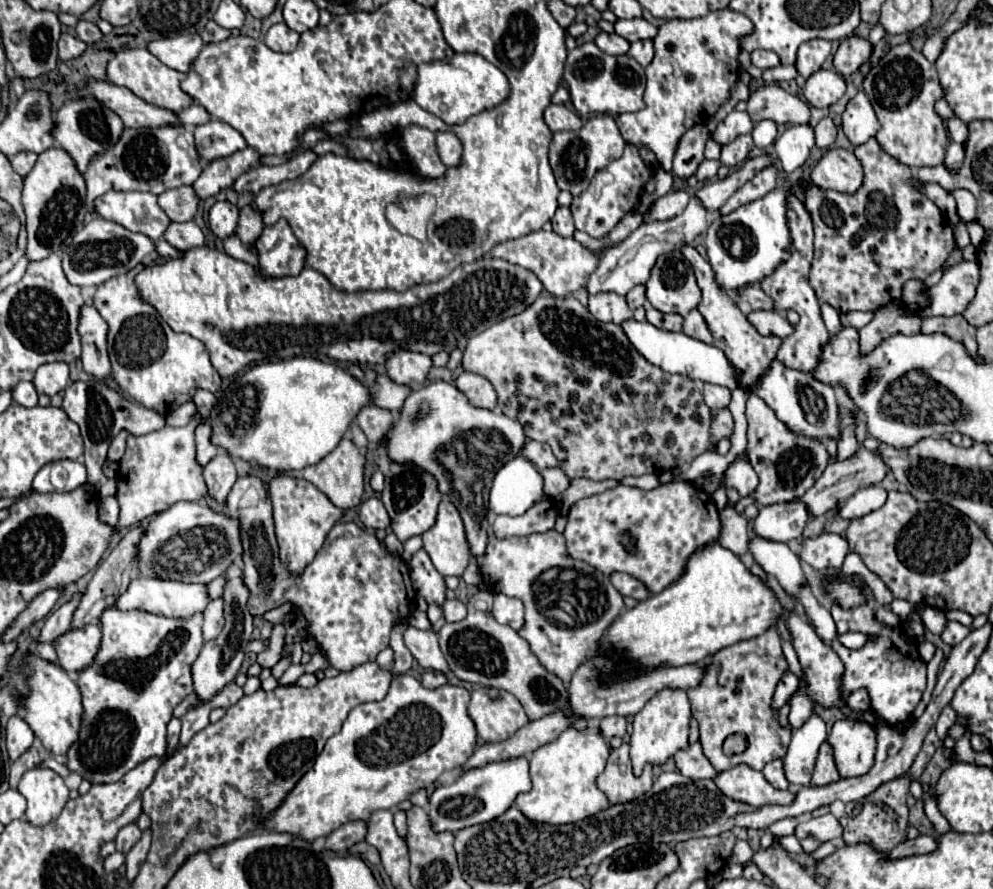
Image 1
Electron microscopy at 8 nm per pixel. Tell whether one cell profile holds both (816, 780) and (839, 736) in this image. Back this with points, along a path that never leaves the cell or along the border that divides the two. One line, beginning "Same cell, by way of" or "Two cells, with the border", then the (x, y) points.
Two cells, with the border (827, 741), (831, 745), (831, 748), (833, 749), (833, 758), (835, 759), (835, 764), (837, 770), (839, 771), (840, 778)

